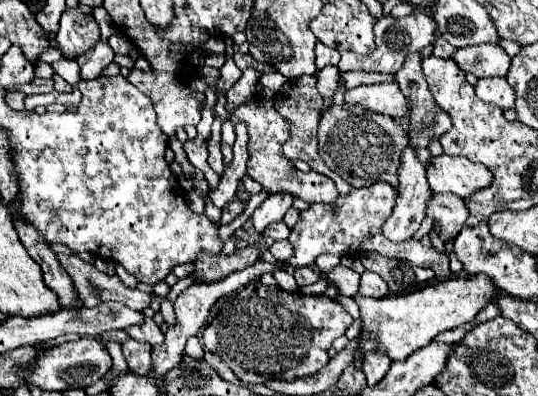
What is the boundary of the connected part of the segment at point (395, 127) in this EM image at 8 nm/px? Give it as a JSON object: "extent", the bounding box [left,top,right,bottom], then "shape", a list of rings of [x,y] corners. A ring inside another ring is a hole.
{"extent":[319,104,409,188],"shape":[[[341,104],[325,108],[319,124],[319,156],[329,168],[343,176],[351,186],[371,186],[377,180],[389,182],[393,188],[399,186],[401,152],[409,146],[405,128],[389,116],[375,112],[345,112]]]}

